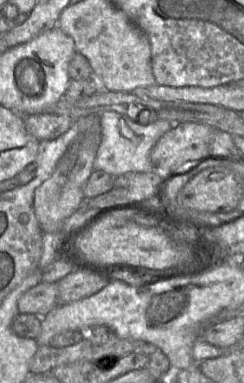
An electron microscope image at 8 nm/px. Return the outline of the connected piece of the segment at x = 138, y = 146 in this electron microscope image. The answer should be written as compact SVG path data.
M143 109L137 115L138 123L126 115L104 111L100 114L102 139L94 161L94 170L104 171L113 177L127 173L150 173L150 152L156 142L175 126L165 119L157 118L157 113Z

